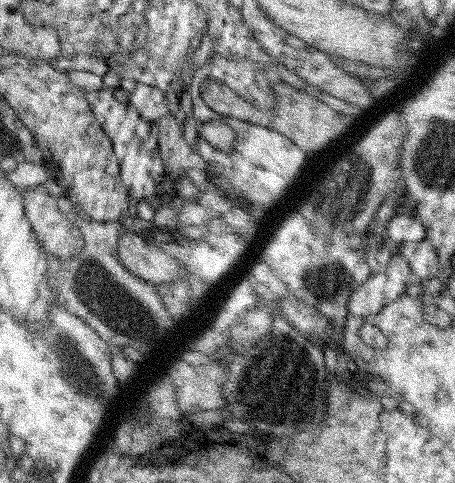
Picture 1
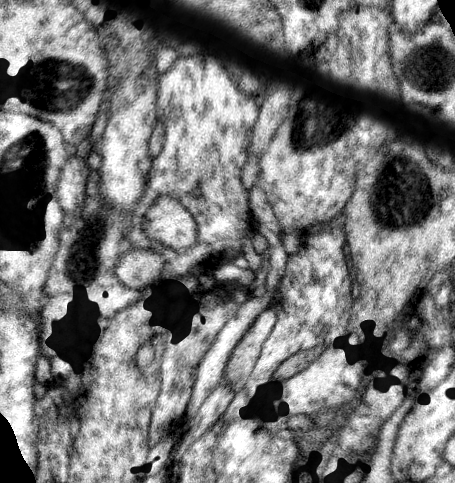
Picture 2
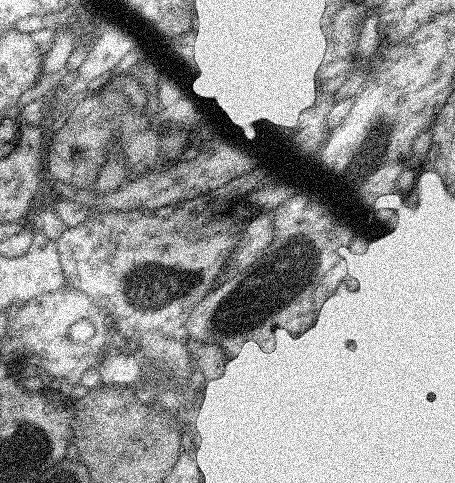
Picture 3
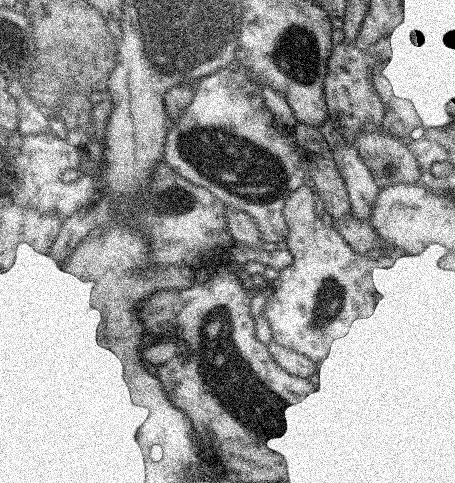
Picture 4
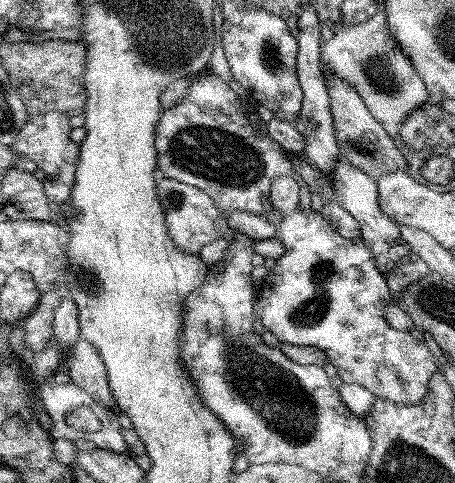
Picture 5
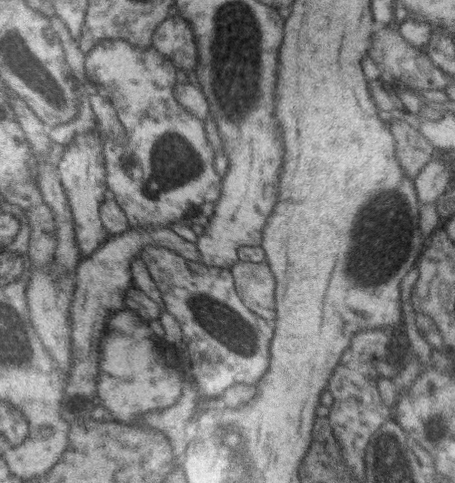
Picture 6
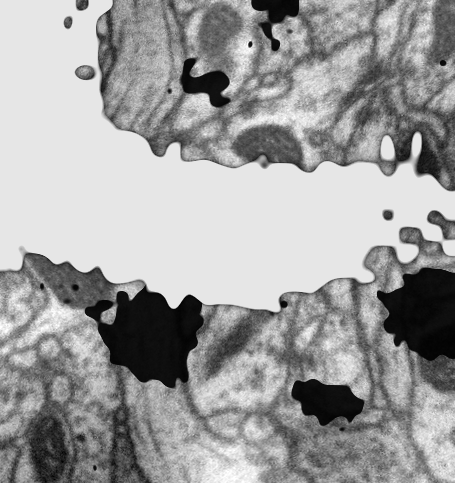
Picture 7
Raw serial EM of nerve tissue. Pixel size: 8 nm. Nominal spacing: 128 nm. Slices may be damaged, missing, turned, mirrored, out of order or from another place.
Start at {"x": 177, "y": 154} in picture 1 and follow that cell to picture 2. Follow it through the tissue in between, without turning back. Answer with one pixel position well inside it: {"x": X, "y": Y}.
{"x": 243, "y": 358}

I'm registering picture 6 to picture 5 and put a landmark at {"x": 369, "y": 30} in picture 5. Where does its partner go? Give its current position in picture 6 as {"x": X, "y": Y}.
{"x": 5, "y": 378}

